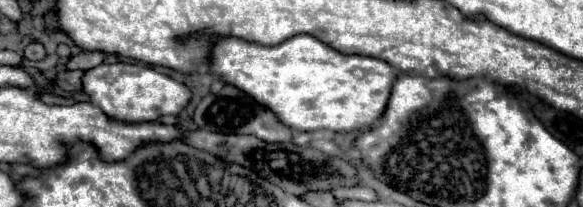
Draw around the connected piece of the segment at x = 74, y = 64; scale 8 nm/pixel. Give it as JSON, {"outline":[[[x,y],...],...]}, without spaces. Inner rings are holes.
{"outline":[[[81,52],[67,62],[67,70],[89,70],[93,66],[99,66],[103,58],[105,58],[103,52]]]}

